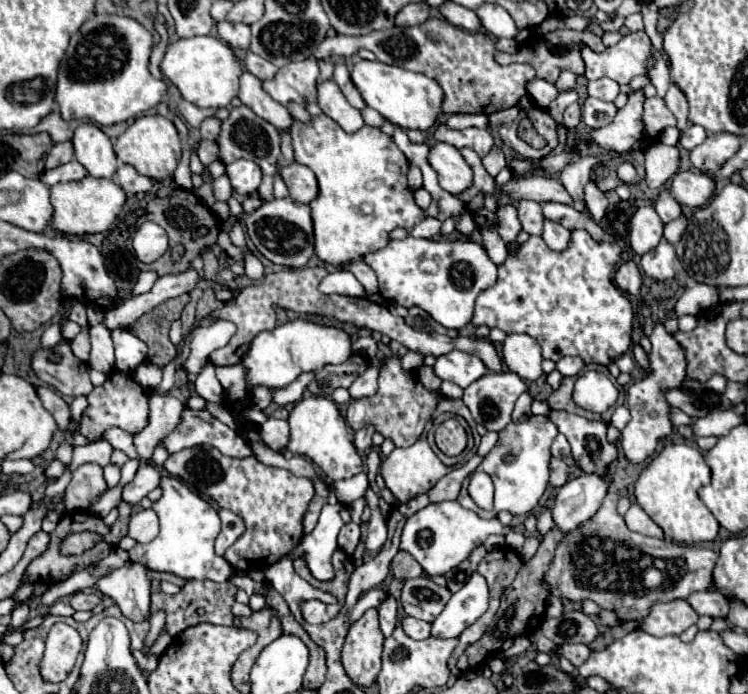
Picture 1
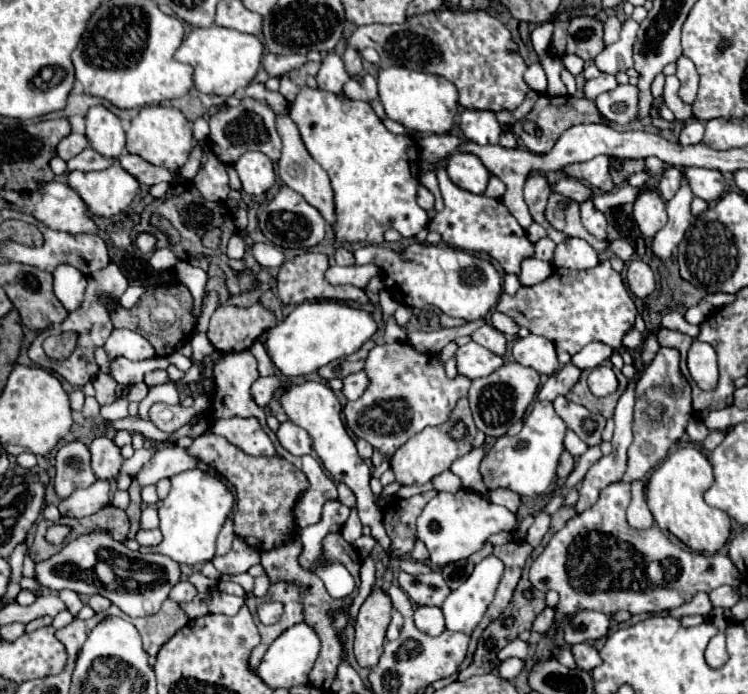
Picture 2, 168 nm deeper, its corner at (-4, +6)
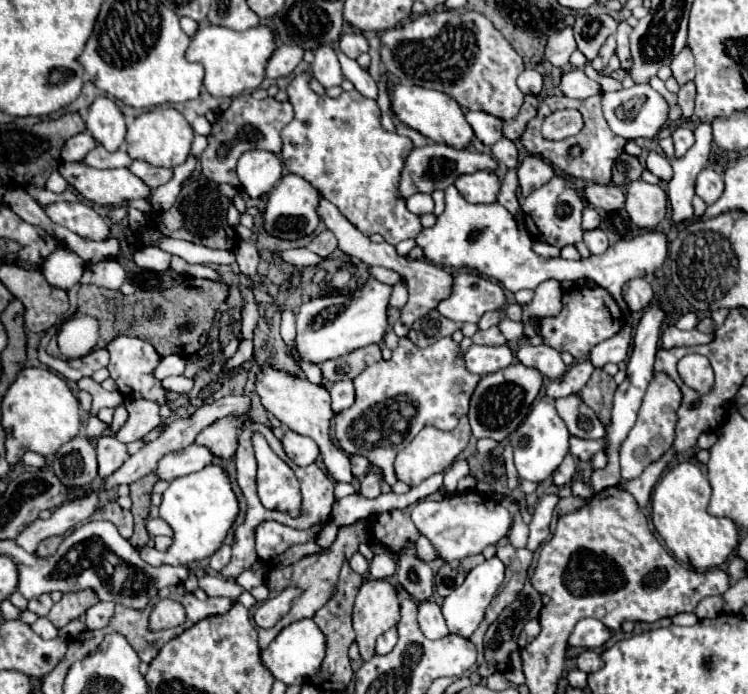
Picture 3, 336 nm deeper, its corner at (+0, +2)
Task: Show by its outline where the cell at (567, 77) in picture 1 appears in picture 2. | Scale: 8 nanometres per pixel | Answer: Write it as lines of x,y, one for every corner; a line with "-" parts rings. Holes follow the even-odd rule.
567,55
567,57
563,59
563,63
565,63
565,67
567,67
573,75
579,75
579,73
583,71
583,67
585,67
585,61
583,61
579,55

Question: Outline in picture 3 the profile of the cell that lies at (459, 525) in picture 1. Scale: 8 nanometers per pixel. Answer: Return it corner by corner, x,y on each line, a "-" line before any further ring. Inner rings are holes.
479,491
455,493
451,497
443,497
441,501
421,499
411,511
413,523
421,535
425,535
437,551
441,561
461,561
469,555
481,553
487,545
495,545
503,539
511,529
509,511

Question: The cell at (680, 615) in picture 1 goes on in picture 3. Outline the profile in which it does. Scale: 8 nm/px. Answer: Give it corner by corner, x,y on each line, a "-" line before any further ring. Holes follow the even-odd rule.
705,597
703,601
699,601
699,605
695,609
695,615
699,619
711,619
711,617
717,617
721,613
721,607
723,607
721,597

